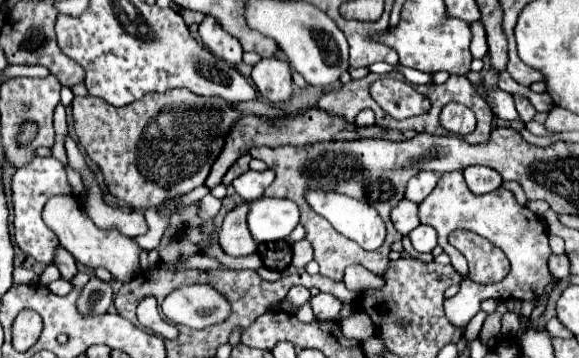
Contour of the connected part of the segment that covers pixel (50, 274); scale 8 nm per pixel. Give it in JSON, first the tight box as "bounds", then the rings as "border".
{"bounds":[39,263,61,285],"border":[[[51,263],[51,265],[47,265],[47,269],[41,273],[39,283],[41,283],[41,285],[49,285],[51,281],[57,281],[57,279],[61,279],[61,273],[59,273],[59,269]]]}

